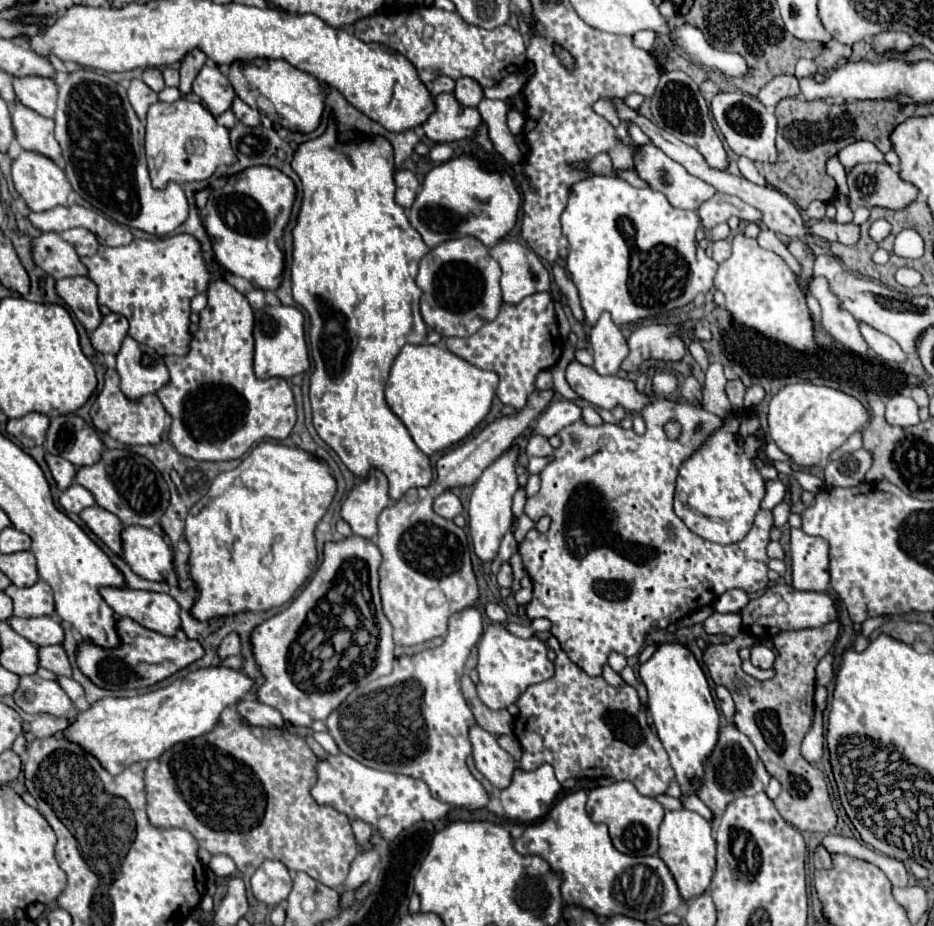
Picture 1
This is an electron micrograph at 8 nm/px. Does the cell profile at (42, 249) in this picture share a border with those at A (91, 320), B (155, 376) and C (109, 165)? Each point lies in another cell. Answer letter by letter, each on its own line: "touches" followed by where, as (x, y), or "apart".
A: touches (71, 276)
B: apart
C: apart

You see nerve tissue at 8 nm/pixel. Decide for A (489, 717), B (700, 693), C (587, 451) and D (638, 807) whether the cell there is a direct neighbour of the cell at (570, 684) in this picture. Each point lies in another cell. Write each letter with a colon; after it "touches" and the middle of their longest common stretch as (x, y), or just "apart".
A: touches (513, 725)
B: touches (660, 742)
C: touches (570, 658)
D: touches (636, 788)

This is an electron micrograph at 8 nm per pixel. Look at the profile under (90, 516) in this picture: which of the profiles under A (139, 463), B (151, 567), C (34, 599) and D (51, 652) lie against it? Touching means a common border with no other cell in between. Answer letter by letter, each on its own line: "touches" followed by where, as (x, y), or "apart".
A: touches (110, 512)
B: touches (121, 541)
C: apart
D: apart

